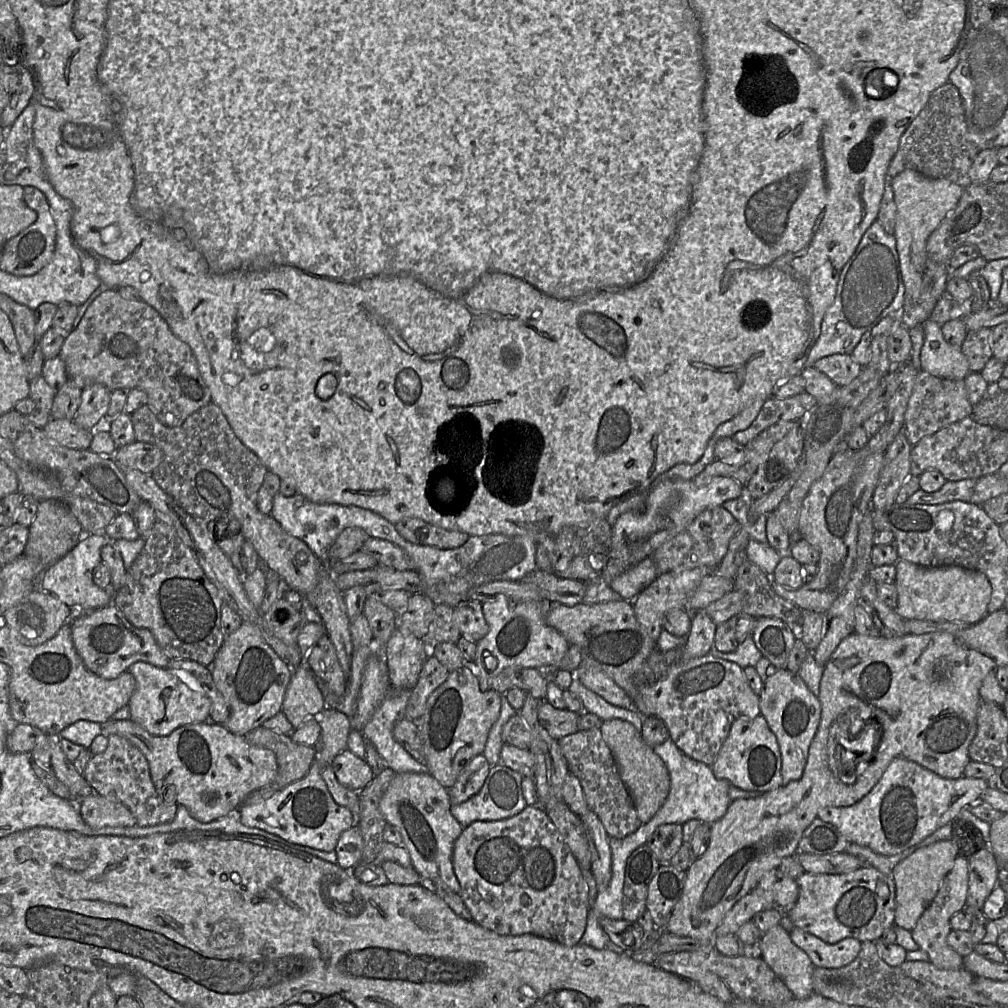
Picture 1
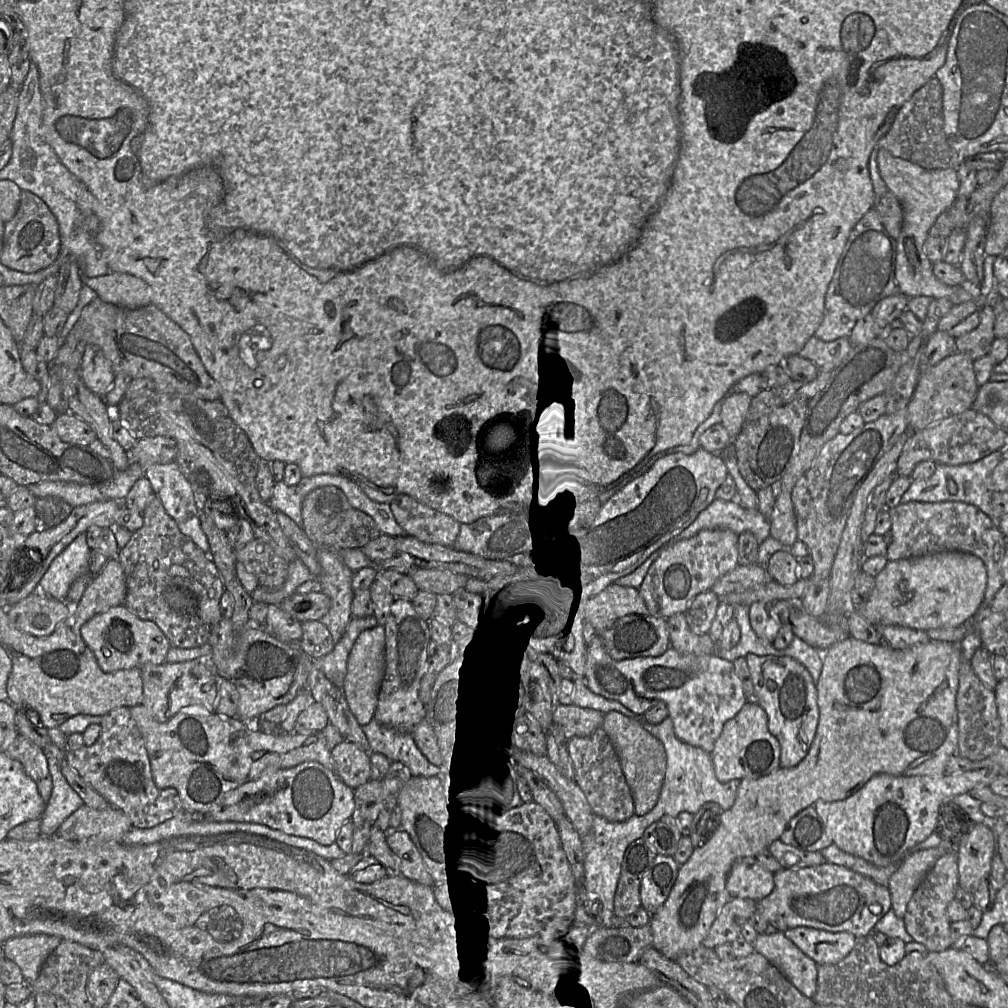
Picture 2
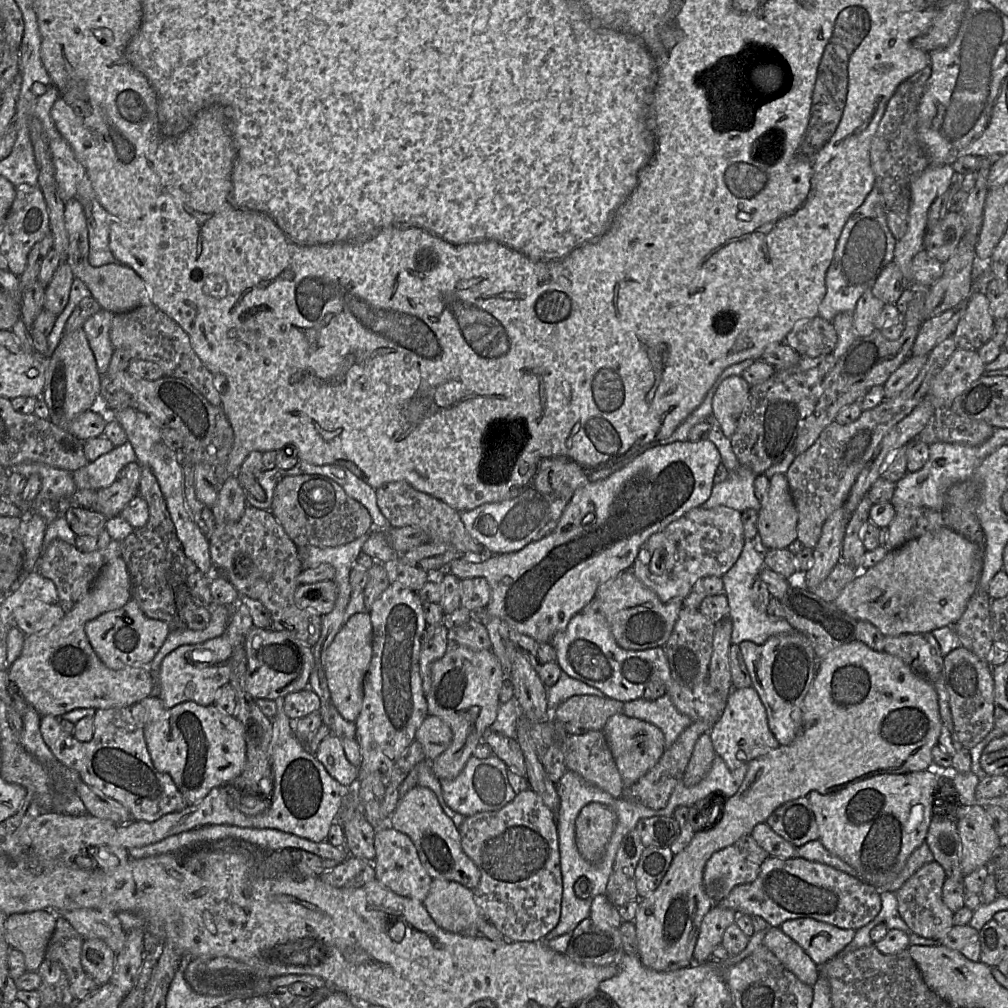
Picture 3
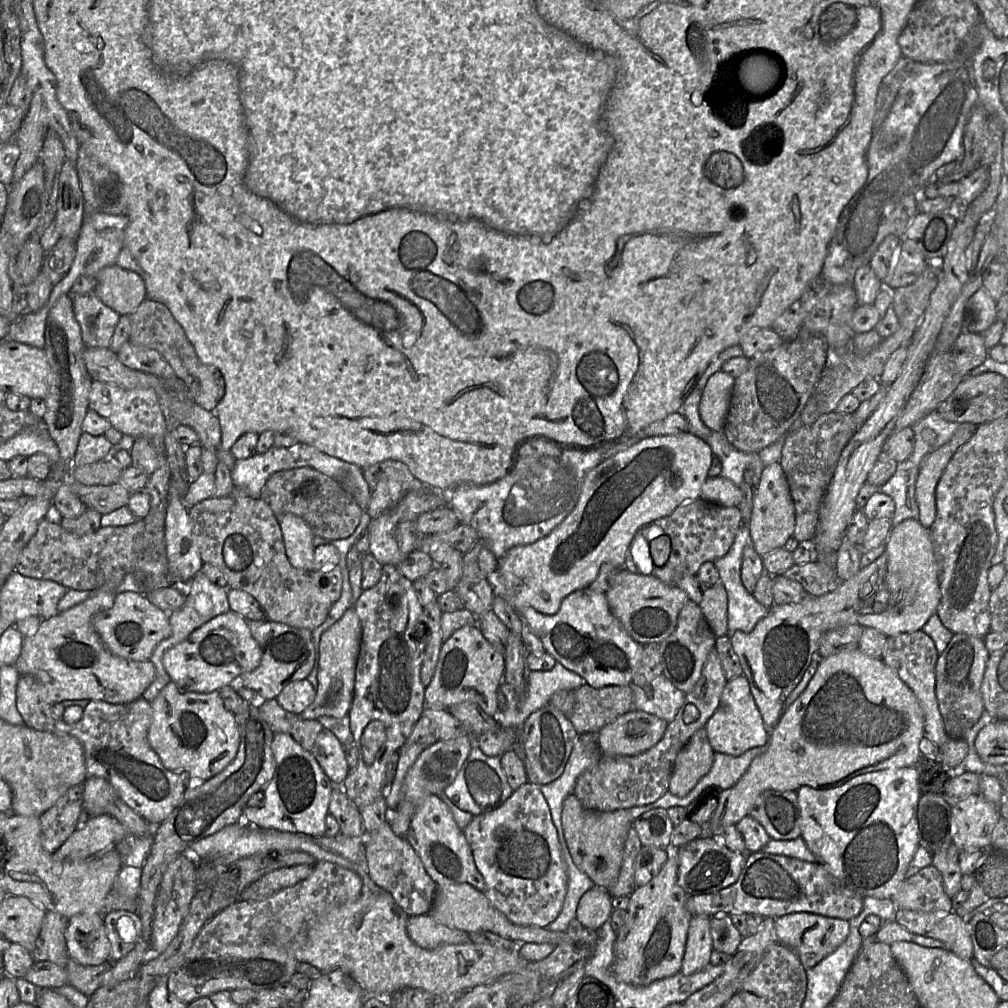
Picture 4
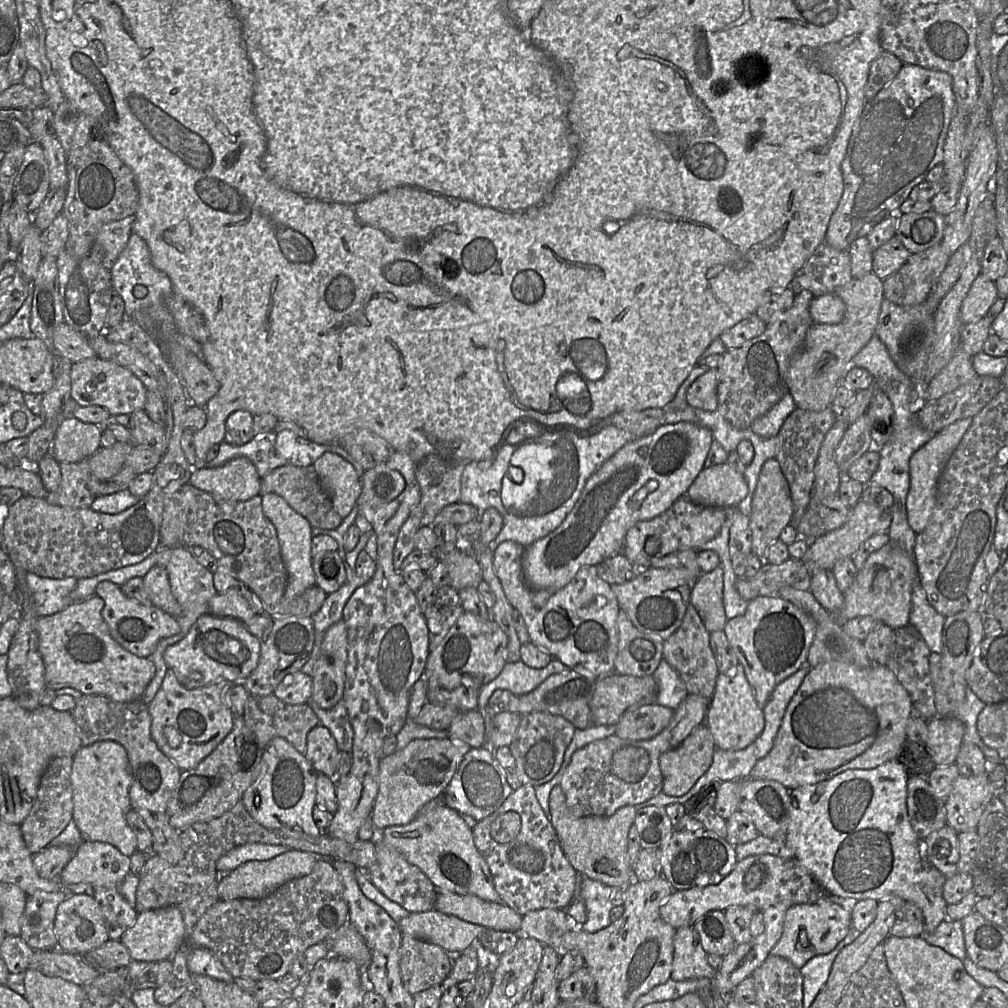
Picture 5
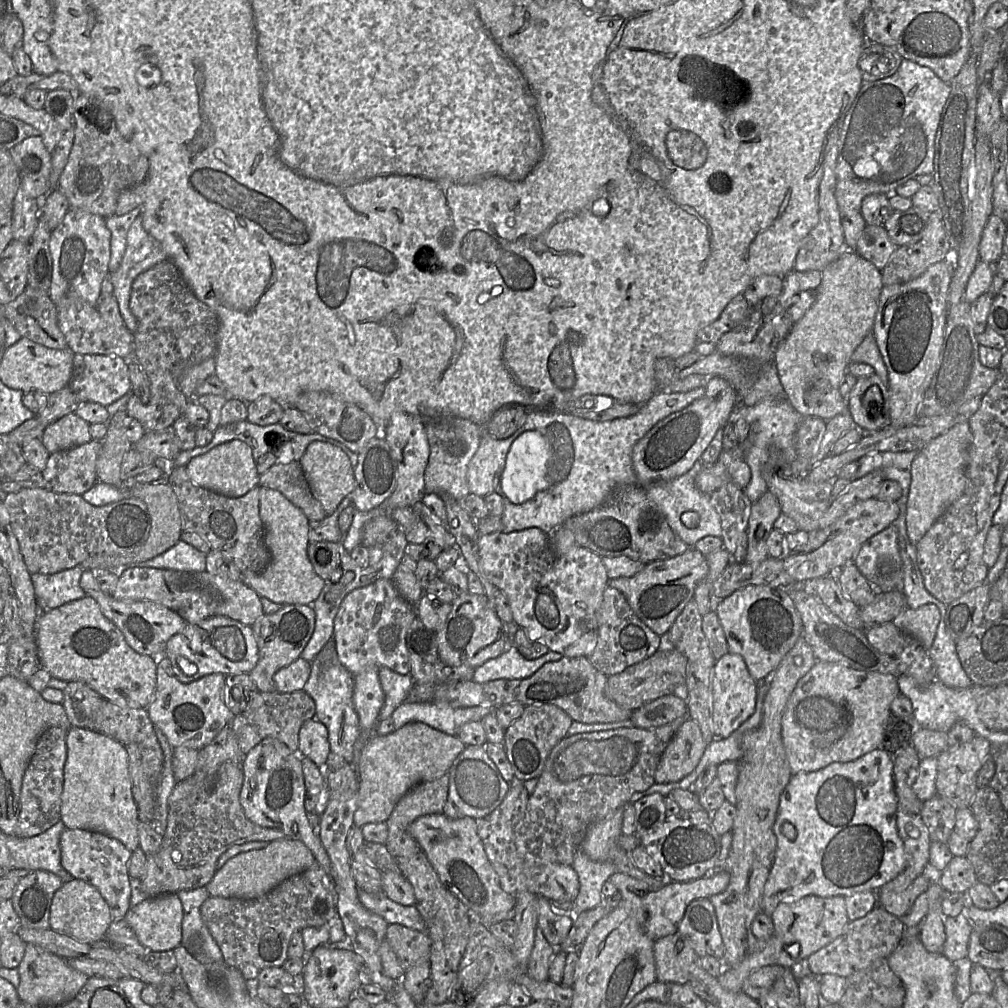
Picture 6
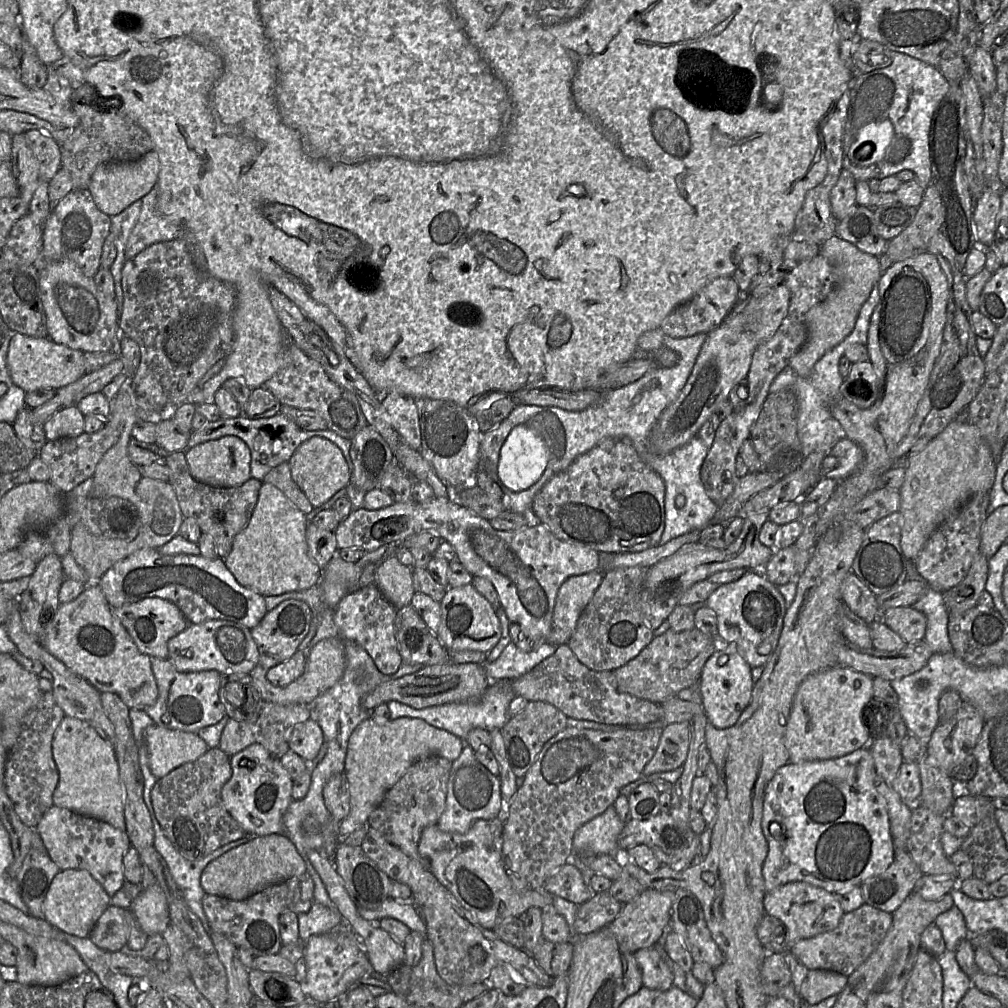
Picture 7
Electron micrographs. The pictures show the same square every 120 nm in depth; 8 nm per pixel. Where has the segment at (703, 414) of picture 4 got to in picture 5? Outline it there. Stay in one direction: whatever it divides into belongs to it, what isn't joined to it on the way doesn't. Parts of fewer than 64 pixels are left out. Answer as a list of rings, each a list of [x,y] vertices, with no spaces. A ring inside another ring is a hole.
[[[715,369],[699,376],[688,388],[686,399],[690,406],[714,412],[718,410],[717,373]]]

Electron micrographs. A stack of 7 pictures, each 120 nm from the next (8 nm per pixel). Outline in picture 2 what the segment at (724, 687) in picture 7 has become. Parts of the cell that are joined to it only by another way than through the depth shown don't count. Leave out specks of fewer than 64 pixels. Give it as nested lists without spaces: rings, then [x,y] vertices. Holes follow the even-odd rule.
[[[749,699],[736,716],[725,722],[710,754],[716,778],[720,782],[760,778],[781,767],[780,743],[769,731],[766,711],[753,699]]]

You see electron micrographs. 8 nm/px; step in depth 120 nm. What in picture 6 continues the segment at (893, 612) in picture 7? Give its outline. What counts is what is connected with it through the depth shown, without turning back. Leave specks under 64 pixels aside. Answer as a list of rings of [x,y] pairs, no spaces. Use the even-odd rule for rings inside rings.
[[[924,605],[917,609],[905,608],[892,623],[901,632],[914,637],[927,650],[933,643],[940,614],[935,605]]]

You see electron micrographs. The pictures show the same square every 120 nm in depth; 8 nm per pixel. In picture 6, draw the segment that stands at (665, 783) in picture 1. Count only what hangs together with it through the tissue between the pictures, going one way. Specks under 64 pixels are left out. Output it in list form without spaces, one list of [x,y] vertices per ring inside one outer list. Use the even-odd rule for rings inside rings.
[[[673,694],[660,697],[632,712],[629,720],[642,729],[654,729],[679,718],[688,718],[687,702]]]

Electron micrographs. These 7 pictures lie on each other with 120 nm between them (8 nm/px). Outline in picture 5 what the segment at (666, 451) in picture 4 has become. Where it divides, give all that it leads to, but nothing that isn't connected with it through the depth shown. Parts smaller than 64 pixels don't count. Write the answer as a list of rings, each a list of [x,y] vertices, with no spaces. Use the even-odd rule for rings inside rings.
[[[680,421],[678,423],[660,426],[652,434],[634,439],[622,447],[616,454],[607,460],[594,474],[587,480],[582,493],[574,505],[573,509],[566,516],[564,521],[549,535],[534,542],[526,547],[522,558],[522,566],[525,578],[533,590],[533,602],[536,606],[543,606],[548,599],[558,590],[566,586],[584,566],[597,566],[605,559],[623,554],[626,534],[630,528],[642,521],[652,520],[667,511],[679,498],[687,495],[688,489],[699,473],[704,469],[704,462],[708,456],[711,444],[713,442],[712,433],[709,429],[698,426],[690,422]]]

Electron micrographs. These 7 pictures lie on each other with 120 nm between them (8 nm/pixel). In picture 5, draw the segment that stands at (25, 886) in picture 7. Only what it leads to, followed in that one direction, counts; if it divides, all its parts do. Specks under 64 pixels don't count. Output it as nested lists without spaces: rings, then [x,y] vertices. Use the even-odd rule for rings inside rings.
[[[36,891],[28,895],[21,917],[20,937],[35,951],[58,948],[54,923],[59,904],[68,895],[63,891]]]

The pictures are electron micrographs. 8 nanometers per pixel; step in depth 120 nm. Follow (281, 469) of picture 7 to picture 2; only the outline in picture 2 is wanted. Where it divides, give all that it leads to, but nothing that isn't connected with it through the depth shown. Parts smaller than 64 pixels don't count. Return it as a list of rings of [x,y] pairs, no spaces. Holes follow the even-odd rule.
[[[333,485],[322,486],[306,495],[300,527],[316,547],[332,550],[361,549],[380,534],[373,519],[351,506],[343,492]]]

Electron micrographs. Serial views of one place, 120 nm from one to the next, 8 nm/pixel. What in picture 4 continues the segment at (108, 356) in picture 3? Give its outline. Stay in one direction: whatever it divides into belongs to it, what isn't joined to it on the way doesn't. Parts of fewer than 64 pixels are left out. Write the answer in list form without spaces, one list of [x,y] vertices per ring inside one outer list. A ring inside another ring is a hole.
[[[94,293],[72,297],[72,307],[86,347],[110,347],[120,315]]]

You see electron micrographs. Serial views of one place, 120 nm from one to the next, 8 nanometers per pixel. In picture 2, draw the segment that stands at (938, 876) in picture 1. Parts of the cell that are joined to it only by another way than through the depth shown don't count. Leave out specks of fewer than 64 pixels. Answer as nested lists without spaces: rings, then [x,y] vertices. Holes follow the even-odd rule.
[[[938,846],[911,853],[904,858],[888,883],[892,909],[897,917],[903,919],[913,893],[936,861],[947,852],[955,851]]]

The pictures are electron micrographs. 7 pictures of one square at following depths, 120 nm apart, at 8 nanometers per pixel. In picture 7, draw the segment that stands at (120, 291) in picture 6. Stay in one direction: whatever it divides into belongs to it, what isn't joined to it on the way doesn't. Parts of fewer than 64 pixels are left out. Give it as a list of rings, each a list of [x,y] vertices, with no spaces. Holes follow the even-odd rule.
[[[156,184],[141,201],[142,206],[139,217],[126,245],[126,260],[132,259],[155,243],[174,240],[181,235],[179,227],[157,211]]]

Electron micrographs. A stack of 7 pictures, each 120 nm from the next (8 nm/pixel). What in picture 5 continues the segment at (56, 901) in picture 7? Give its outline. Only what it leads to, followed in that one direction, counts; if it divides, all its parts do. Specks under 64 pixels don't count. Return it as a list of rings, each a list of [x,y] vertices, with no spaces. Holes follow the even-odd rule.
[[[83,893],[69,894],[59,904],[54,930],[58,941],[57,949],[79,956],[89,954],[110,939],[100,904],[94,896]]]

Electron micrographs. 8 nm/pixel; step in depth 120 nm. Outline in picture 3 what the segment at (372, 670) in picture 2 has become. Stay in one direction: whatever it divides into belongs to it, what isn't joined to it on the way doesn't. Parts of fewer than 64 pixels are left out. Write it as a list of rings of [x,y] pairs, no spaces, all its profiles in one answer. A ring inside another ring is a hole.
[[[369,613],[352,615],[342,626],[325,653],[324,669],[331,700],[341,716],[355,723],[363,703],[363,683],[367,674],[373,648],[373,628]]]

